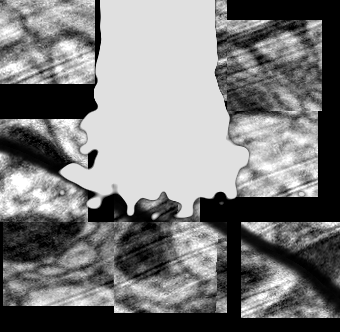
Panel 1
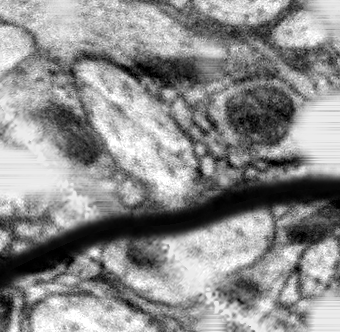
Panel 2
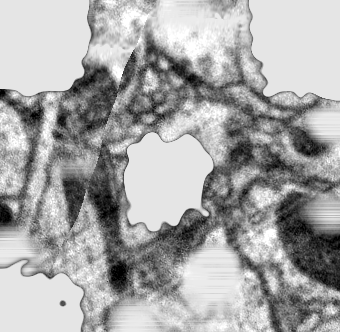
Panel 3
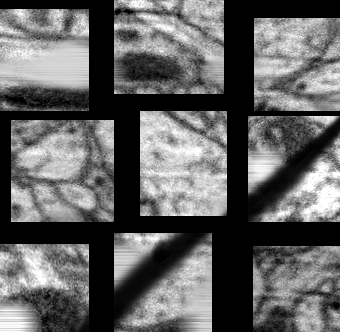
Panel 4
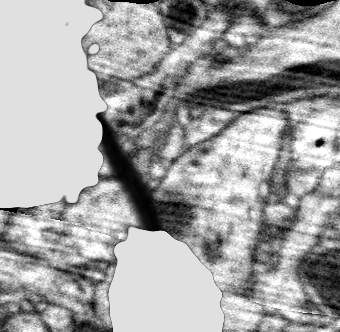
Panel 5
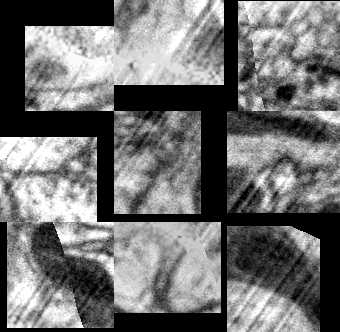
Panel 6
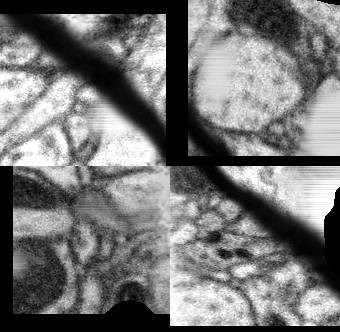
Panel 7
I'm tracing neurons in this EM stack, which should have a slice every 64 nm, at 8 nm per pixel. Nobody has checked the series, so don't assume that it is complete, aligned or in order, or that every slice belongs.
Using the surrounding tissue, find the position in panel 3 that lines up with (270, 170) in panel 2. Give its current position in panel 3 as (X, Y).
(158, 46)

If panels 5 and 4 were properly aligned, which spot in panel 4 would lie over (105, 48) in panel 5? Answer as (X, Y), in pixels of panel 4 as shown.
(283, 48)

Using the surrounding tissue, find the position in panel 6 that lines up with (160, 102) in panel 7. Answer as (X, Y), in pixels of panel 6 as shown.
(196, 191)

